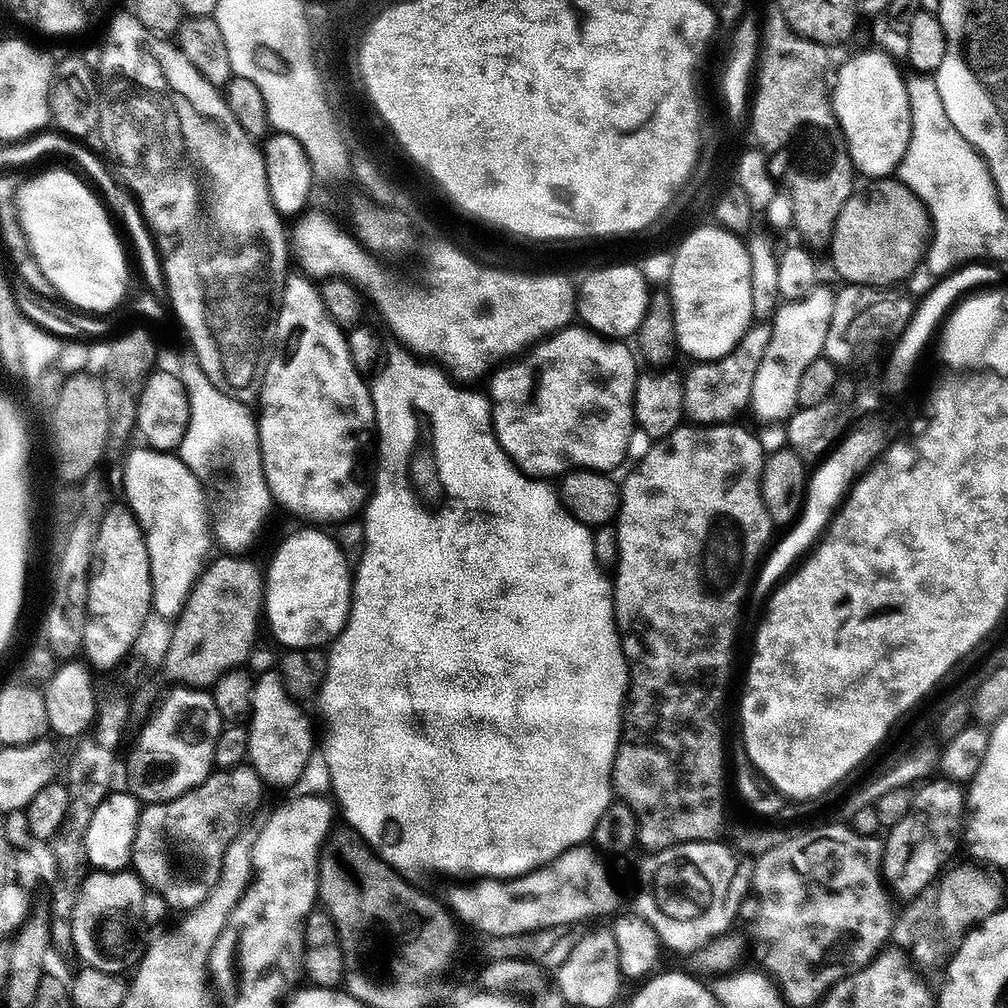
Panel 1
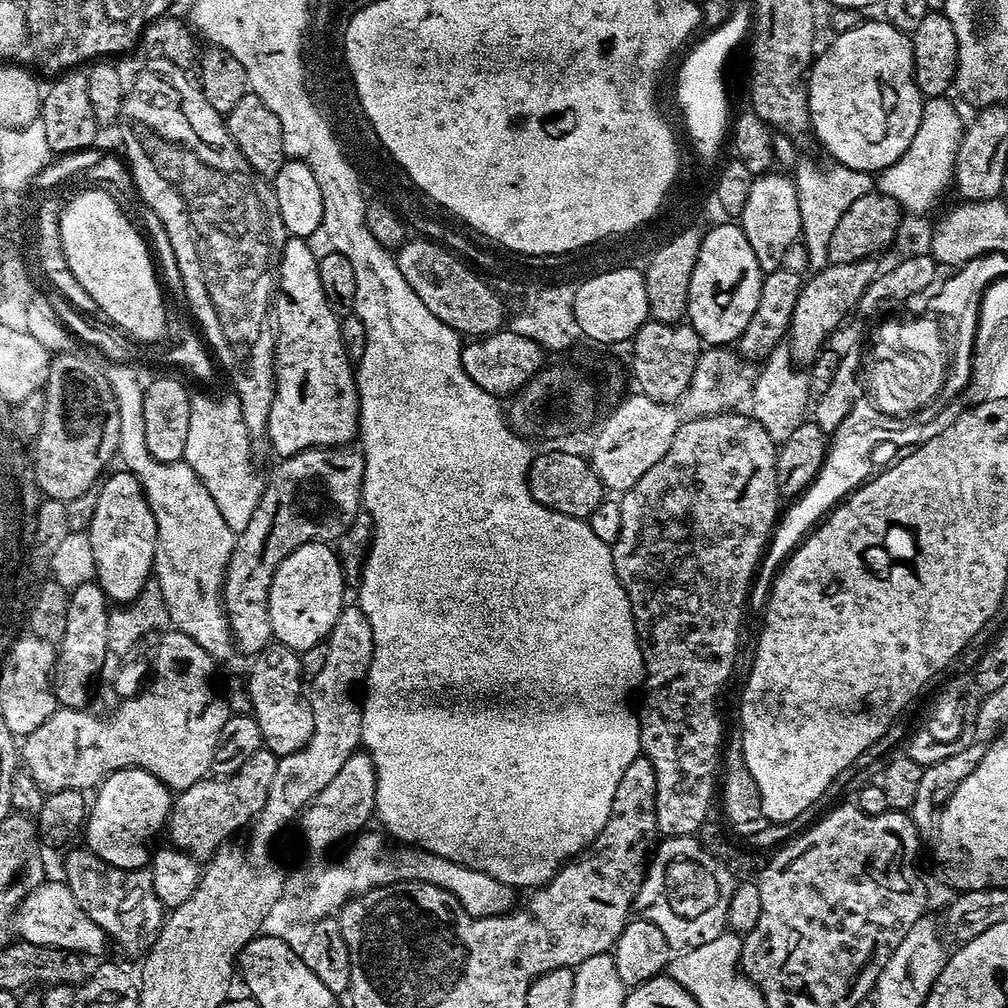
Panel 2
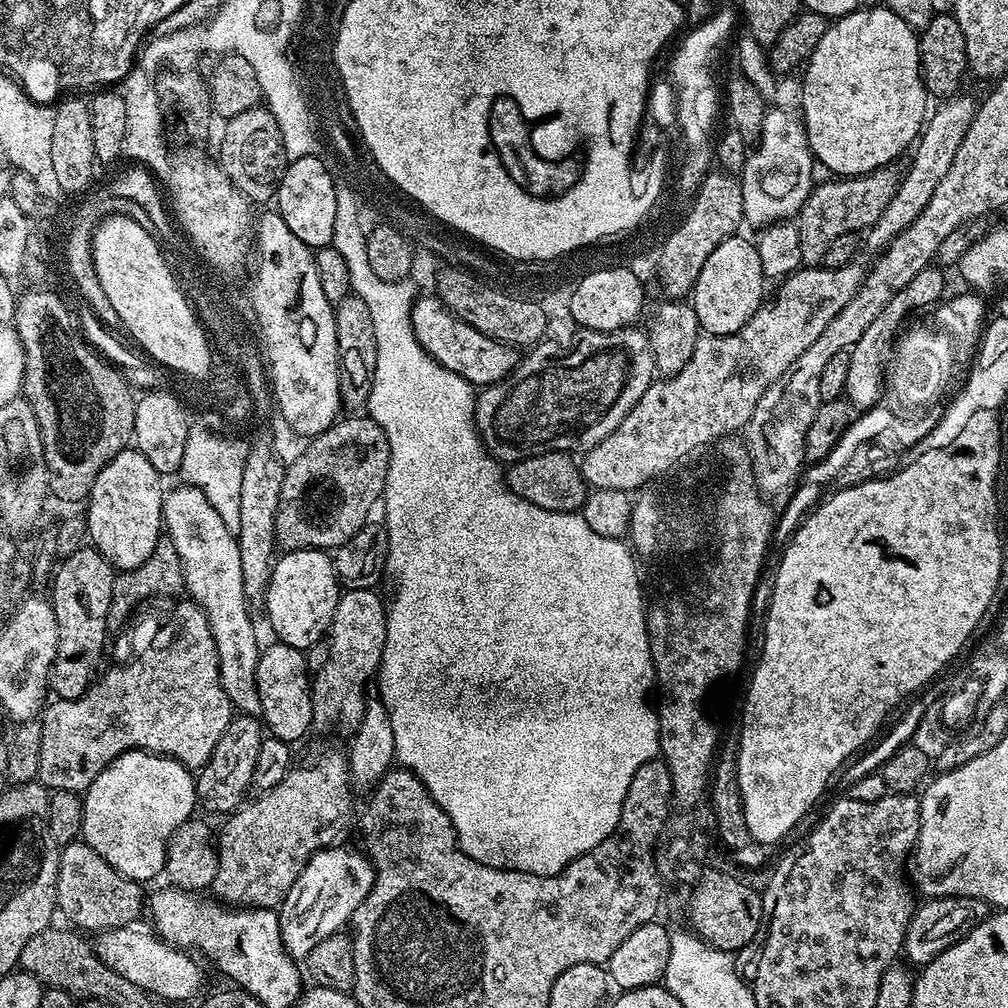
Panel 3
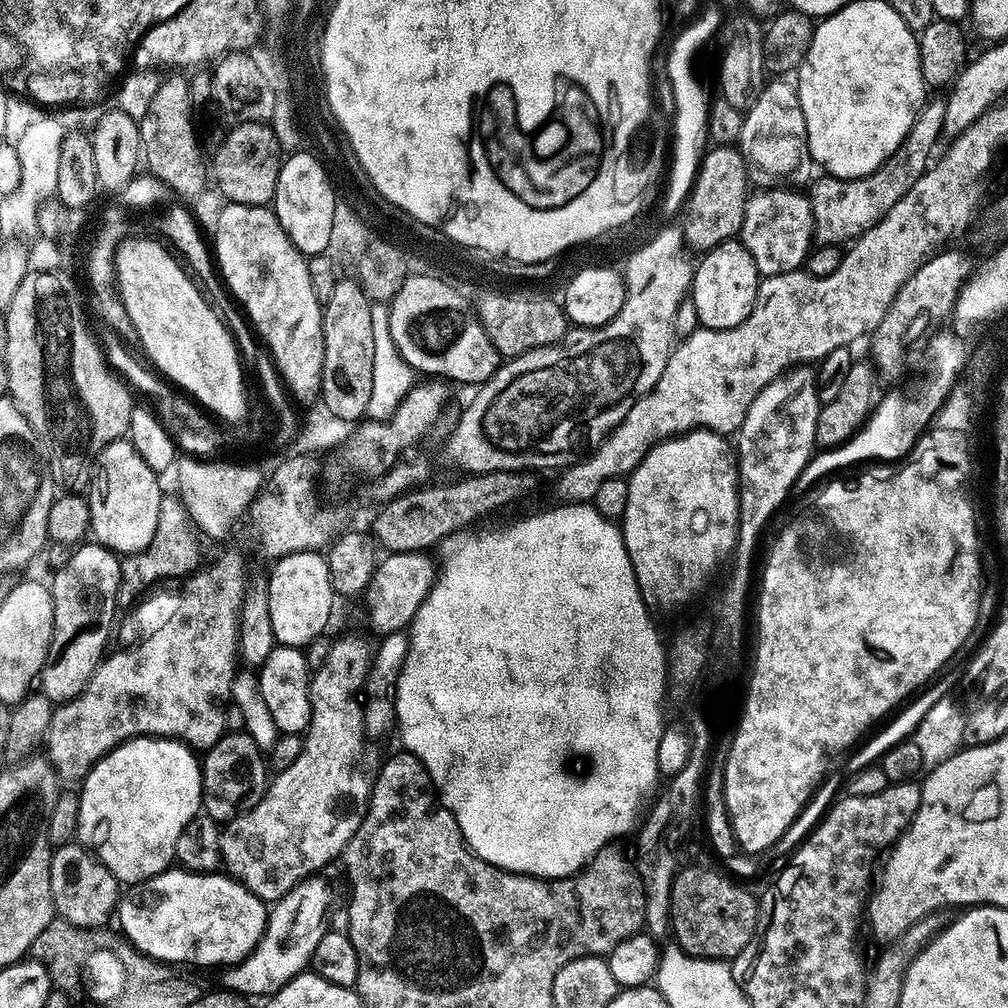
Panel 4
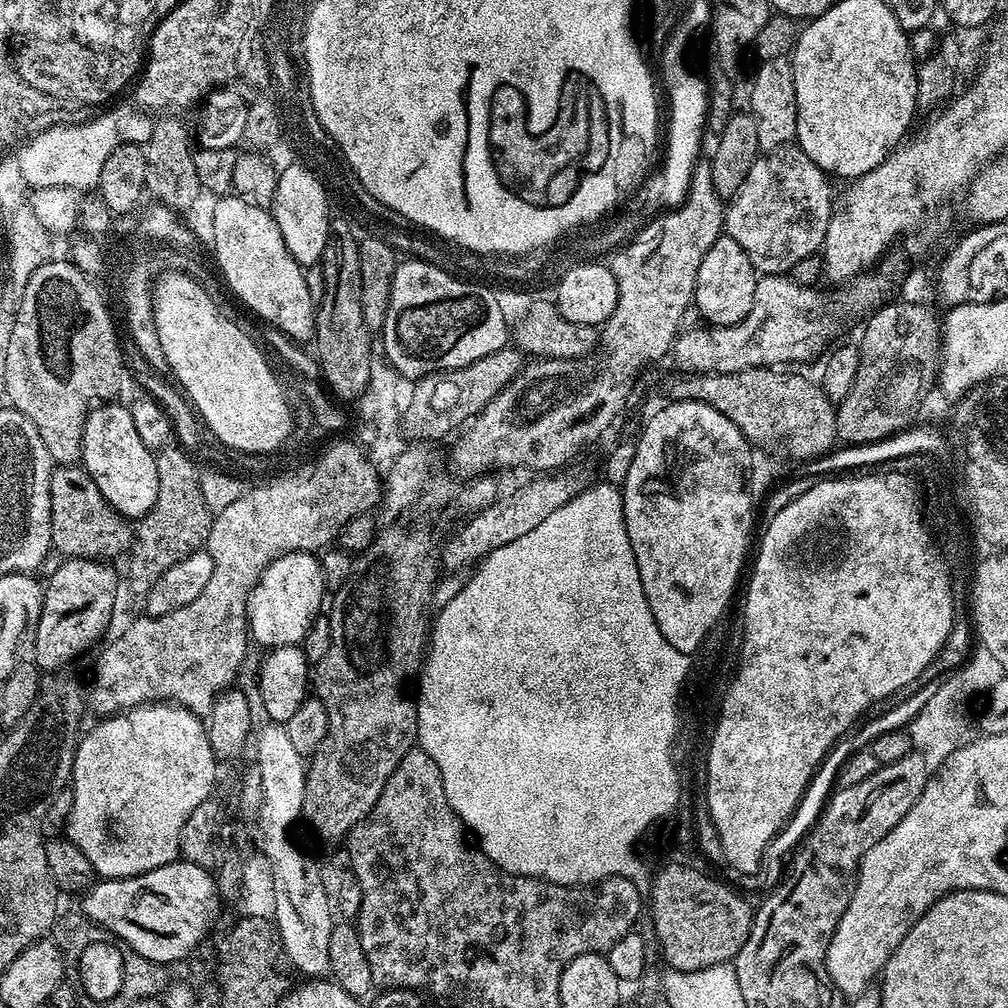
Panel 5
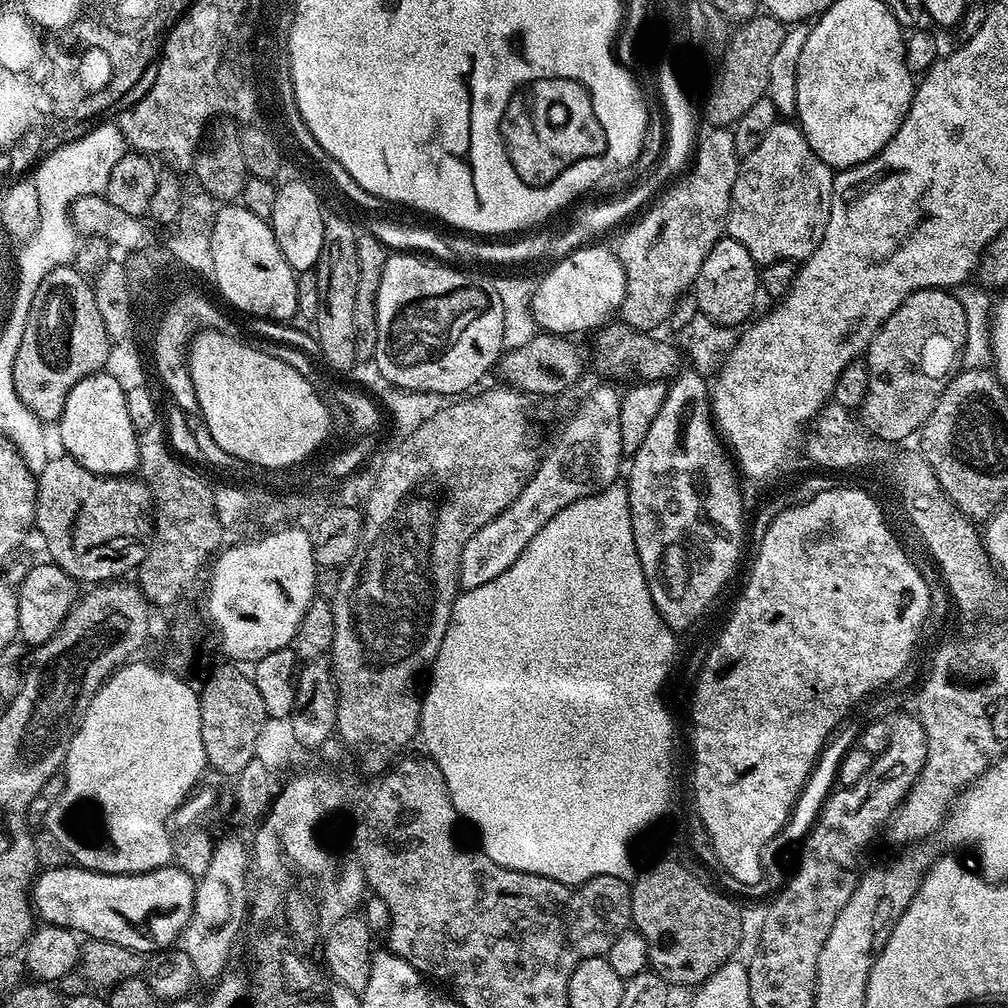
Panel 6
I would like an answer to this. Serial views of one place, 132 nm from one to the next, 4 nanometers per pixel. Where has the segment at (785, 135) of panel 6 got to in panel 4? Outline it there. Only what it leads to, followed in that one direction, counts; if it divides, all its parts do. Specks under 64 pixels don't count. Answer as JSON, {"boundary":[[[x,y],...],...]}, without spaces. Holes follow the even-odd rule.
{"boundary":[[[777,186],[749,195],[738,239],[750,250],[754,266],[765,277],[797,271],[814,247],[814,230],[814,210],[809,197],[795,187]]]}

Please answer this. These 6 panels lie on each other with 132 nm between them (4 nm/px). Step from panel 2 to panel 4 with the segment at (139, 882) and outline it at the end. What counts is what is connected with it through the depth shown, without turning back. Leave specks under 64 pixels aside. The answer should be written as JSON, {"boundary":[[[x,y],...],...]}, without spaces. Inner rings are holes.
{"boundary":[[[61,844],[50,858],[50,894],[55,915],[79,928],[103,929],[104,923],[113,919],[116,905],[122,895],[119,880],[106,870],[83,844]]]}

